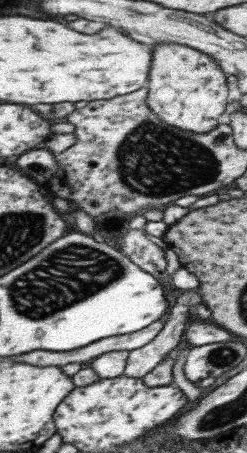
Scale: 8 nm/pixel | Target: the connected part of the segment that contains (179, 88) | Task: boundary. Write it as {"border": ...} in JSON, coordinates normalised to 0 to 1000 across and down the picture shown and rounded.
{"border":[[[640,97],[615,110],[595,166],[591,234],[688,278],[818,296],[858,287],[874,260],[915,243],[915,166],[834,119],[729,97]]]}

